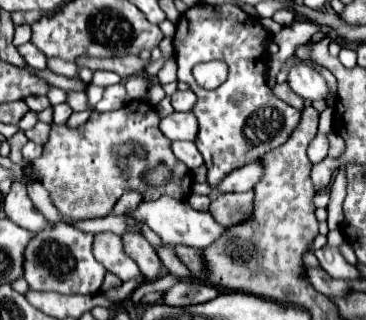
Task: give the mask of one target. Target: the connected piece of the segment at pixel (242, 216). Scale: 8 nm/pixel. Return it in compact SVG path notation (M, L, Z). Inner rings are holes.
M254 191L220 193L210 205L210 213L216 219L216 223L224 225L226 229L252 219L252 211L254 211Z

